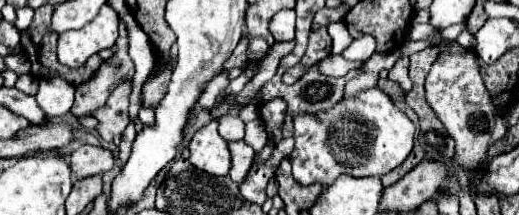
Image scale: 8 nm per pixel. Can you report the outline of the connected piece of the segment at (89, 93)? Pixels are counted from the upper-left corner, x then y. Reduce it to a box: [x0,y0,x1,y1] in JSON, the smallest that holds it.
[72,22,134,118]

